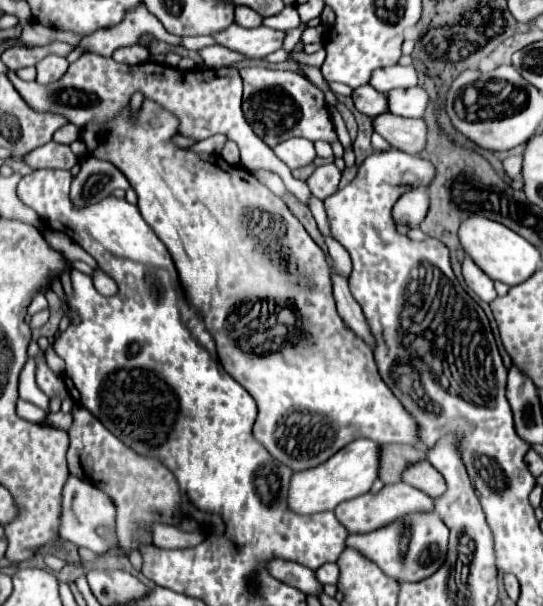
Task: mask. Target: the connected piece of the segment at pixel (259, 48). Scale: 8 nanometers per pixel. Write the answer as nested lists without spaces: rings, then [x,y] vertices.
[[[232,23],[228,29],[222,29],[212,37],[218,45],[238,51],[246,57],[266,57],[282,47],[284,31],[274,31],[264,25],[256,29],[246,29],[238,23]]]

